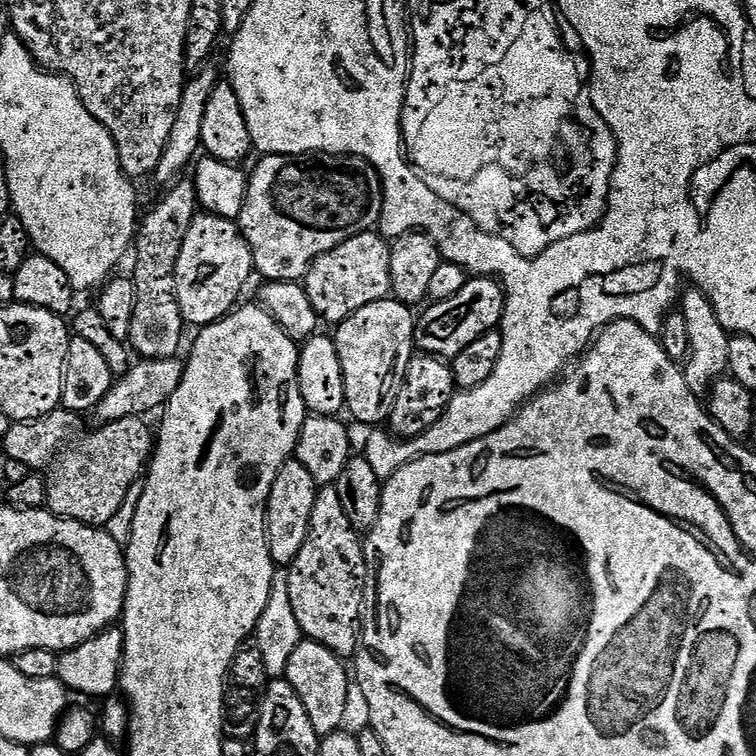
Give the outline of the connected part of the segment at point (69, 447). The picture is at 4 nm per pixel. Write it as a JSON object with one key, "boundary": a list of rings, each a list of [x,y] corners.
{"boundary":[[[57,410],[49,416],[37,420],[21,420],[13,423],[2,441],[4,456],[7,459],[17,459],[24,462],[31,470],[44,470],[52,464],[52,469],[46,472],[48,485],[47,511],[63,520],[76,520],[79,524],[107,526],[110,518],[118,514],[118,506],[126,502],[126,494],[130,486],[134,486],[145,475],[154,451],[154,432],[148,429],[148,420],[139,416],[122,418],[118,422],[100,424],[93,432],[84,432],[76,436],[76,427],[81,417],[75,412]]]}

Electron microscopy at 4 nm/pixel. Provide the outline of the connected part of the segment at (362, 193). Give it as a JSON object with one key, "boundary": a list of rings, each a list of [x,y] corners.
{"boundary":[[[313,154],[310,156],[265,155],[263,158],[260,158],[260,161],[256,164],[256,169],[250,172],[248,176],[248,189],[246,190],[244,205],[238,217],[238,227],[241,236],[243,236],[252,251],[252,263],[255,271],[259,275],[261,272],[265,276],[263,278],[265,281],[295,280],[300,282],[303,281],[304,276],[308,273],[308,267],[322,254],[334,250],[334,246],[342,246],[342,242],[346,242],[346,238],[354,238],[363,232],[373,231],[380,223],[383,205],[384,187],[380,184],[380,176],[374,170],[374,166],[370,166],[370,162],[366,162],[360,156],[325,156],[323,154]]]}

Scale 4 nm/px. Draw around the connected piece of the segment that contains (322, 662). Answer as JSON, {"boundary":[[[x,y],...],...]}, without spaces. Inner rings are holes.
{"boundary":[[[304,638],[298,644],[298,649],[290,654],[290,659],[287,662],[287,670],[284,678],[288,684],[292,685],[296,696],[306,708],[306,712],[310,717],[310,724],[314,728],[316,735],[323,738],[331,736],[336,731],[339,731],[345,724],[344,718],[348,710],[348,684],[350,688],[350,674],[348,674],[343,666],[343,659],[333,654],[332,651],[326,649],[321,643],[316,643],[313,640]]]}

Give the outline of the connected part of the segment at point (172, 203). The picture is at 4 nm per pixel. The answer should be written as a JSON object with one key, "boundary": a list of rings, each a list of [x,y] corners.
{"boundary":[[[180,178],[167,189],[168,192],[148,213],[143,213],[142,221],[137,225],[136,239],[134,241],[134,274],[132,281],[135,289],[135,308],[132,314],[131,328],[129,330],[129,347],[141,359],[161,360],[176,356],[182,344],[182,336],[186,325],[181,317],[181,308],[176,302],[176,268],[178,254],[181,253],[181,244],[185,241],[186,231],[198,215],[196,202],[196,185],[191,179]]]}

